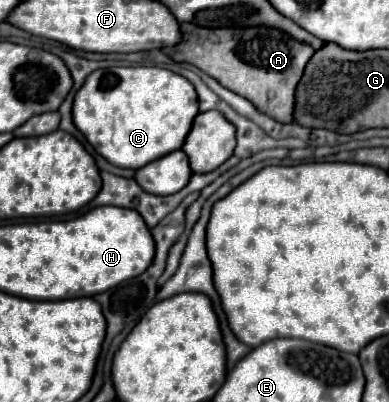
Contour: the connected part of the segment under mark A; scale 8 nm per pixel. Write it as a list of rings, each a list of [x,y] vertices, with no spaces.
[[[182,25],[184,41],[174,47],[174,61],[192,63],[210,77],[218,79],[226,89],[254,101],[258,109],[272,115],[276,121],[294,121],[294,93],[304,73],[306,63],[314,55],[310,45],[304,45],[280,29],[248,27],[248,29],[206,29],[198,25]]]

